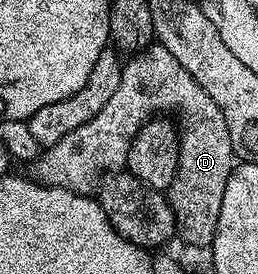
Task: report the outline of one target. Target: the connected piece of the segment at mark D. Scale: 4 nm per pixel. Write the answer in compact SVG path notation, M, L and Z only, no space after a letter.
M157 42L123 63L120 87L122 92L162 92L158 104L166 104L166 114L177 112L178 108L178 173L172 195L176 232L192 247L209 249L220 218L220 202L224 202L224 186L228 186L230 172L236 163L236 149L228 134L228 122L224 122L224 114L220 114L220 106L204 94L192 74L188 74L164 45Z

